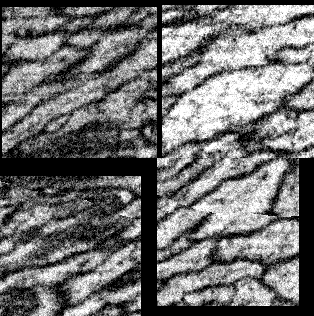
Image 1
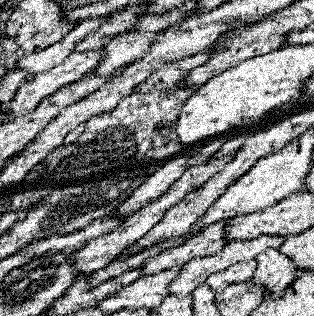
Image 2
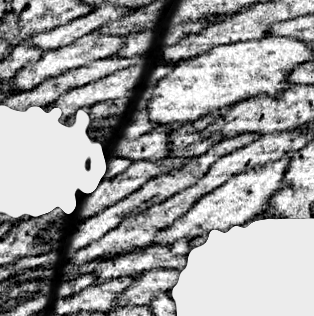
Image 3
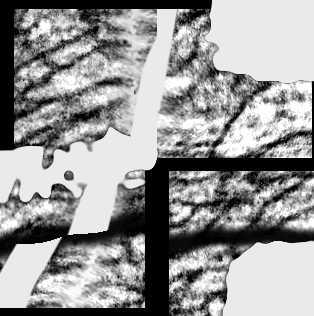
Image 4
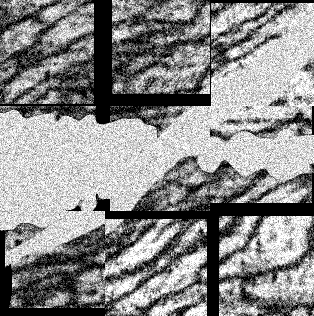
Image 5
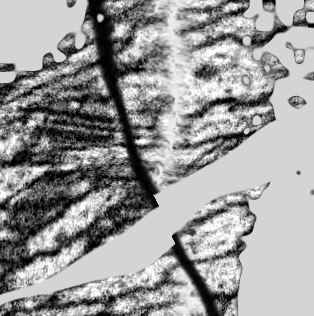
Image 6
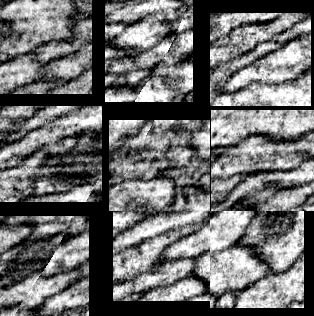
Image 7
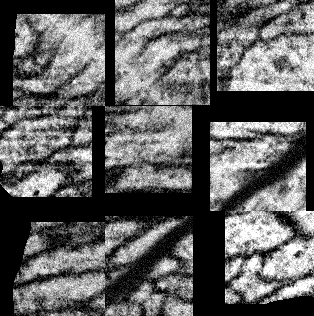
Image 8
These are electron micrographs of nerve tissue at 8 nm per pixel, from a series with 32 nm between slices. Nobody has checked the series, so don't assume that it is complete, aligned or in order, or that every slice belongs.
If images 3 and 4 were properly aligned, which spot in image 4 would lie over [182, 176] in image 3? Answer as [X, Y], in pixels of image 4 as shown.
[237, 217]

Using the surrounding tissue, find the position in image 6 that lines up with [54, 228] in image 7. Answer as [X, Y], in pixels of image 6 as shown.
[68, 170]

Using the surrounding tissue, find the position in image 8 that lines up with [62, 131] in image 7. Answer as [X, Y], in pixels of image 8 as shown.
[122, 90]

